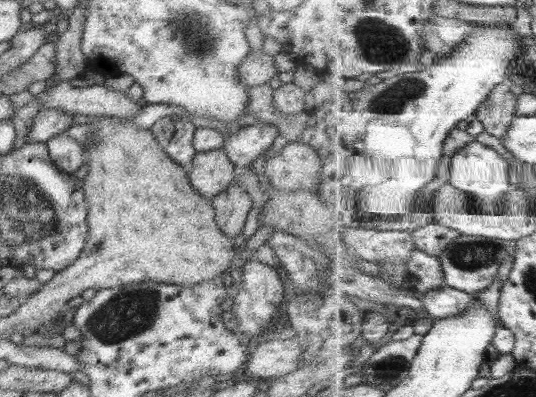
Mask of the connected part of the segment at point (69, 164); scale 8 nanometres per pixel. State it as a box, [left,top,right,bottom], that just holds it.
[45,131,85,174]

